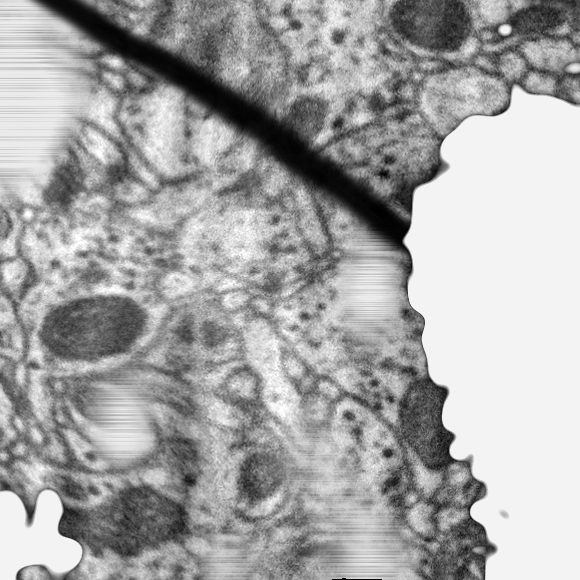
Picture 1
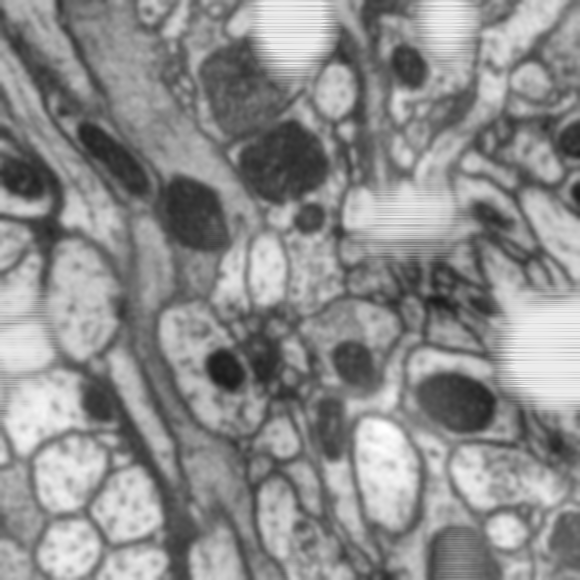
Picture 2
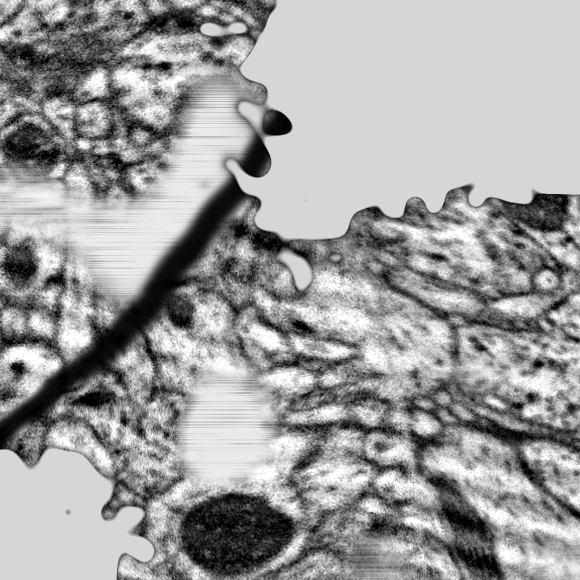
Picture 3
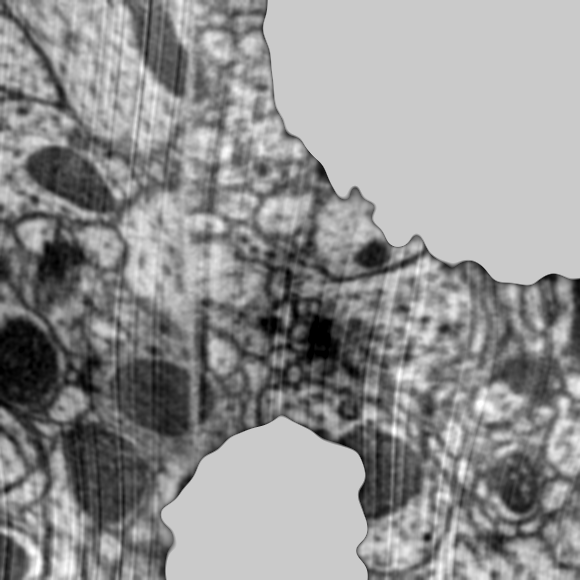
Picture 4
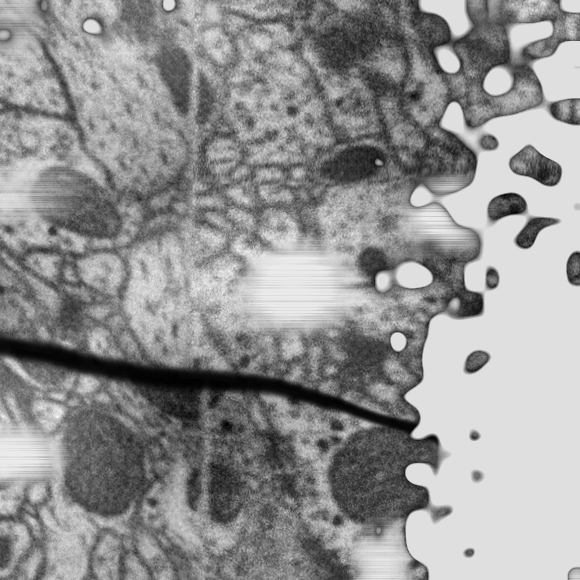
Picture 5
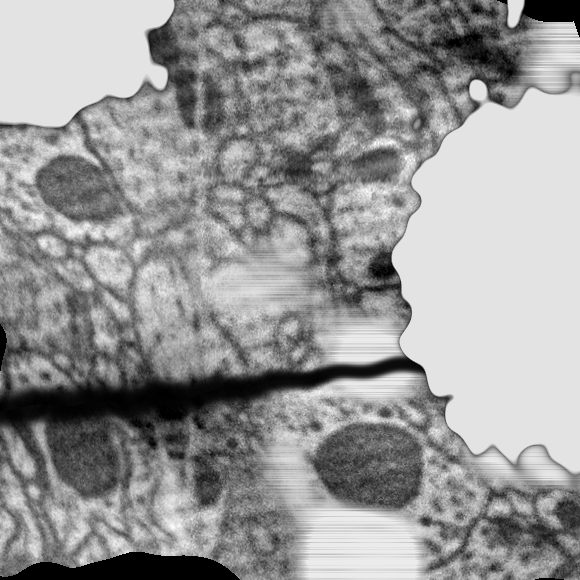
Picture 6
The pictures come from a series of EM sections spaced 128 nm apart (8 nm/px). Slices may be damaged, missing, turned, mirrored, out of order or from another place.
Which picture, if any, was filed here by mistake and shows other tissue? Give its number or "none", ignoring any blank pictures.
2

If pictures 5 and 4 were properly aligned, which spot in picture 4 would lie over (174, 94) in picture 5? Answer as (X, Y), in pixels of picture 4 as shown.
(169, 88)

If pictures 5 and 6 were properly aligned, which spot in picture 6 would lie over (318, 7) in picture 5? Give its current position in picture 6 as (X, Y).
(323, 5)

